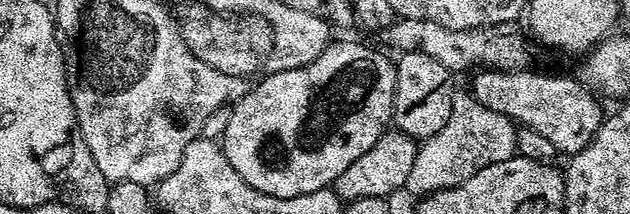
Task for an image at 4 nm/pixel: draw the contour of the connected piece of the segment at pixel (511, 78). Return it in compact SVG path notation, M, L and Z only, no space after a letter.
M491 68L481 69L473 73L472 87L470 93L472 97L477 98L486 108L498 112L502 116L511 118L513 123L521 127L538 132L538 136L550 140L554 148L561 155L571 156L582 152L590 144L590 140L598 132L602 121L600 106L595 102L593 91L585 86L579 77L567 78L564 74L539 74L533 68L523 70L494 70Z

